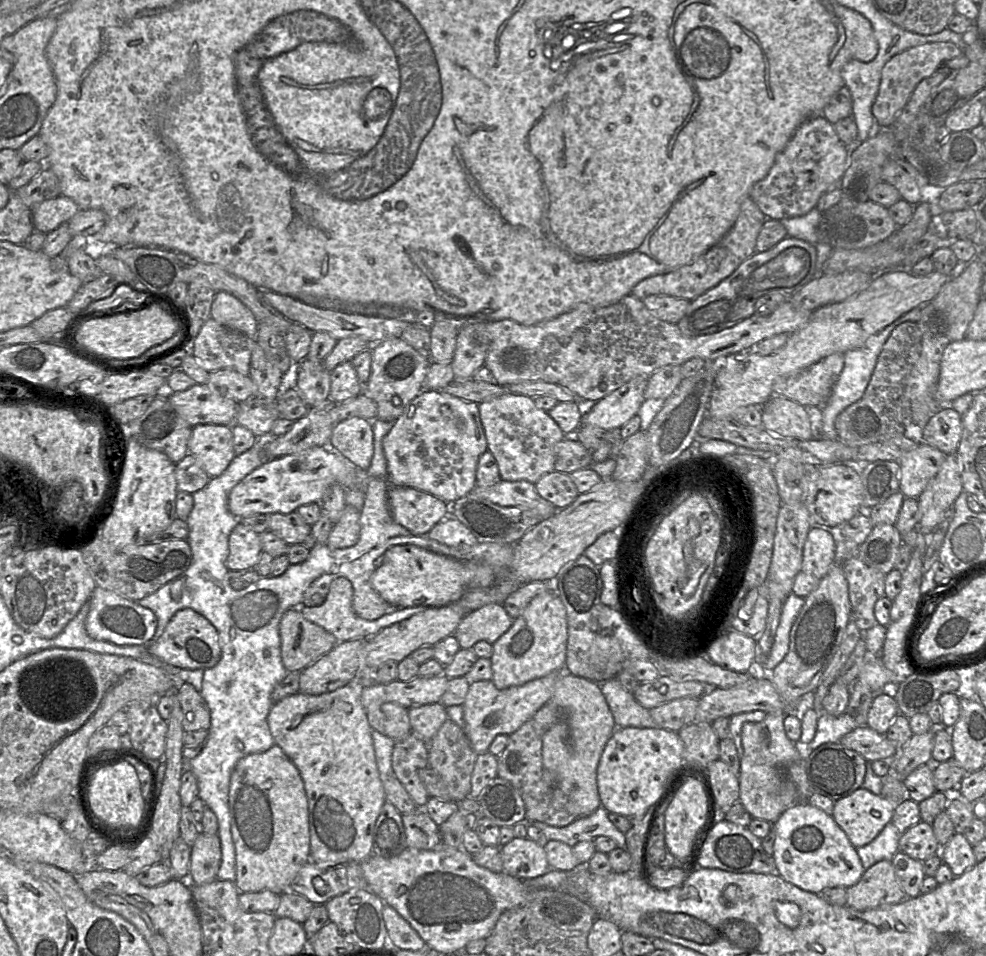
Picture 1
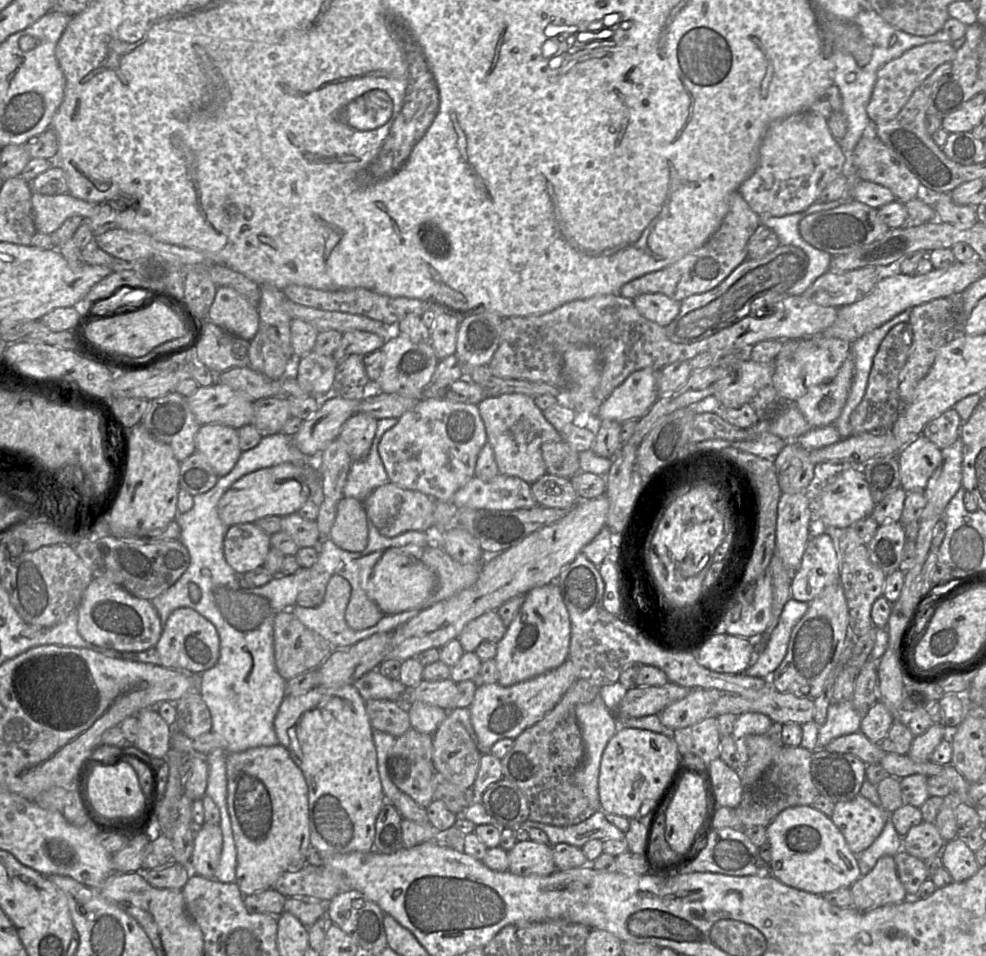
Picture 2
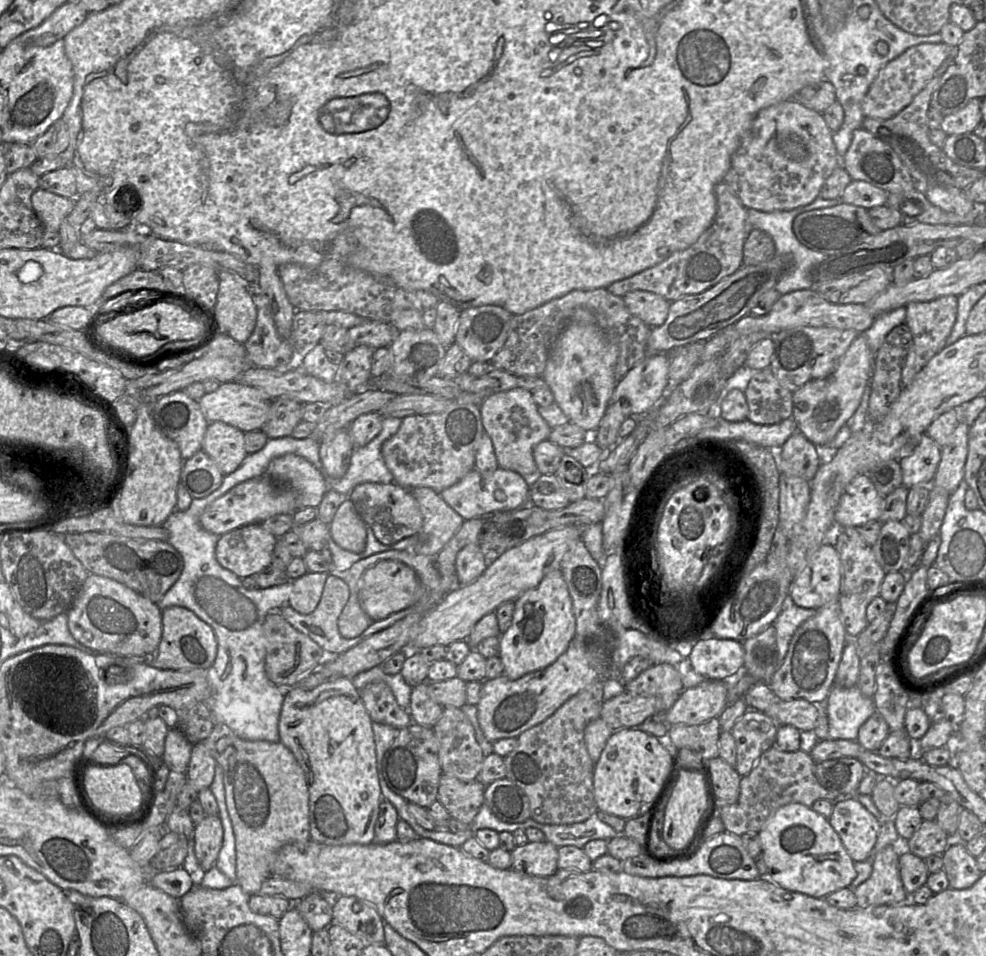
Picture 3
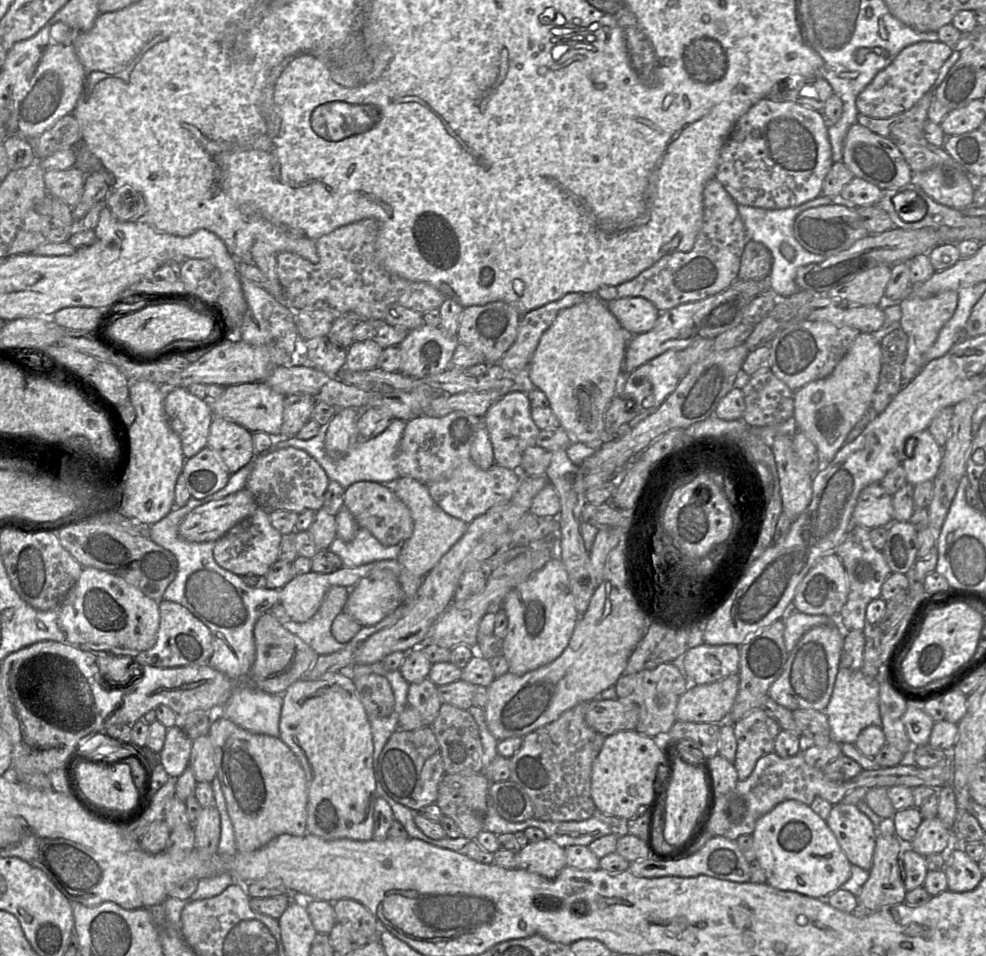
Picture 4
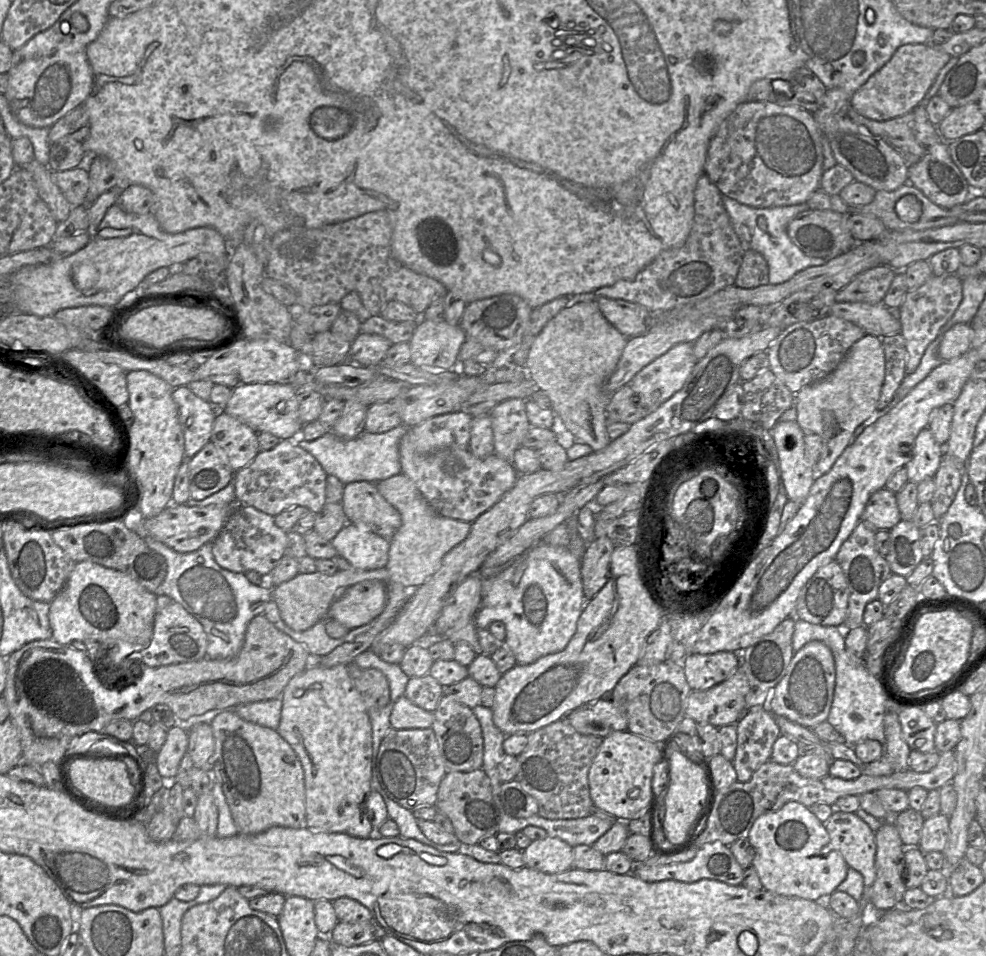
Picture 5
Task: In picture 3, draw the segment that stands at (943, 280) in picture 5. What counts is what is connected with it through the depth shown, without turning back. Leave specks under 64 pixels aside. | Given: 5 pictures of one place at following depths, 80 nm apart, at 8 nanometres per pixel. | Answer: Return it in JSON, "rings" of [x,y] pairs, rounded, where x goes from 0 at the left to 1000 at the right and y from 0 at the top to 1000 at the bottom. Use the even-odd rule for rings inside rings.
{"rings":[[[959,309],[938,316],[924,316],[919,321],[918,339],[925,349],[925,361],[915,386],[914,402],[920,405],[936,384],[960,361],[971,333],[972,310]]]}

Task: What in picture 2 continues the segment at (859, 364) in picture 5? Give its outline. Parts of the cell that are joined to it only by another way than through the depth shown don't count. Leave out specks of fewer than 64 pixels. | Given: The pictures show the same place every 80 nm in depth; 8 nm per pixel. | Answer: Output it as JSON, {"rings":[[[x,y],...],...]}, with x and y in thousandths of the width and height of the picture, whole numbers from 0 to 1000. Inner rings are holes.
{"rings":[[[861,372],[842,400],[824,404],[807,425],[824,448],[847,442],[858,423],[866,393],[866,377]]]}

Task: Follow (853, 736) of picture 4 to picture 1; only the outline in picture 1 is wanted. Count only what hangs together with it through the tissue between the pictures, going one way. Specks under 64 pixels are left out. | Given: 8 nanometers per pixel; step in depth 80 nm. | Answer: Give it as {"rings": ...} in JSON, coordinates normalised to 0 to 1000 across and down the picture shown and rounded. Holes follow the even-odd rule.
{"rings":[[[829,745],[830,755],[828,767],[820,778],[809,775],[807,782],[811,792],[816,795],[831,780],[837,777],[850,777],[858,768],[865,765],[869,759],[865,751],[858,745],[845,749],[838,745]]]}

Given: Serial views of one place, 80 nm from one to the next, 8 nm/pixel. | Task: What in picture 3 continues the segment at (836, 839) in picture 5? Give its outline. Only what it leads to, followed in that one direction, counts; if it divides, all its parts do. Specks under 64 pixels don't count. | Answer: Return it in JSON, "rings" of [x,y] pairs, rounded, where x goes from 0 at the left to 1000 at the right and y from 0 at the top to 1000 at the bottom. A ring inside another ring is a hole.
{"rings":[[[868,834],[853,835],[846,840],[842,863],[851,873],[859,892],[867,902],[879,900],[888,883],[894,860]]]}

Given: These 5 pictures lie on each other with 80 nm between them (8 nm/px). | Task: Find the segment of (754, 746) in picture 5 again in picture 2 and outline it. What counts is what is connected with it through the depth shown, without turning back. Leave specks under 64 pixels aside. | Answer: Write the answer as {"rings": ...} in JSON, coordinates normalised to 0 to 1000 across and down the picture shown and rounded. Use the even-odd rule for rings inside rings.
{"rings":[[[757,745],[747,750],[741,770],[748,788],[749,808],[759,798],[758,770],[762,768],[776,768],[781,764],[783,758],[784,754],[779,749],[768,745]]]}

